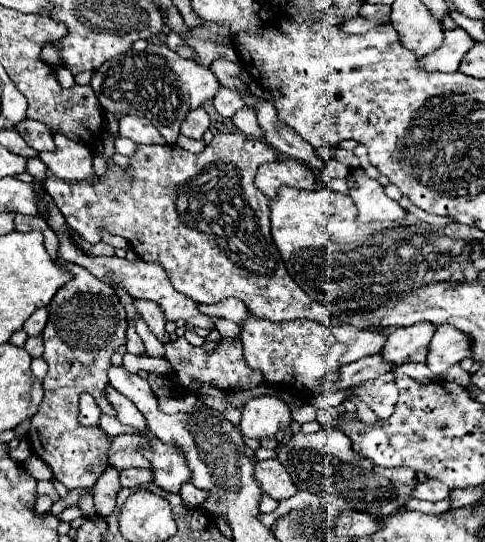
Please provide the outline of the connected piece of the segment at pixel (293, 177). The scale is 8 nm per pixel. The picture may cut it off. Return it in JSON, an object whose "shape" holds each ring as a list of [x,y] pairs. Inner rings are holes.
{"shape":[[[281,159],[275,163],[261,165],[255,177],[255,185],[269,197],[277,199],[277,193],[281,187],[295,187],[313,191],[315,189],[315,177],[311,169],[307,169],[303,163],[293,159]]]}

